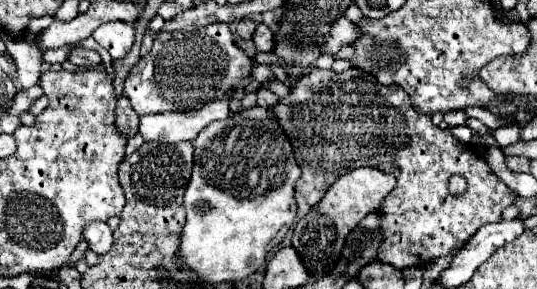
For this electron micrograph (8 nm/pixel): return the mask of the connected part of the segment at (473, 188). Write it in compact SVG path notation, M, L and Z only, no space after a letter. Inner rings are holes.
M350 68L346 72L340 72L340 74L334 74L332 70L312 70L308 76L302 76L296 86L292 86L292 94L286 96L280 104L272 106L274 112L276 112L276 118L280 120L280 126L284 128L286 136L290 138L292 142L292 148L294 148L294 156L296 156L296 162L298 166L302 168L302 178L298 180L296 184L296 200L298 200L298 216L306 216L310 212L310 208L314 208L326 194L326 190L346 172L354 170L354 168L362 168L362 166L378 166L380 162L392 162L400 168L400 174L398 174L398 184L396 188L384 198L378 214L380 214L380 232L382 232L382 242L380 242L380 248L378 248L378 262L384 262L384 264L390 264L394 266L396 270L404 270L404 268L414 268L414 266L424 266L428 260L434 260L434 258L440 258L440 256L448 256L450 252L458 252L464 244L464 240L468 240L468 236L472 236L480 226L484 224L490 224L490 222L500 222L502 220L502 210L510 204L514 204L514 200L518 198L518 194L514 194L488 166L488 162L476 152L472 150L472 146L466 146L462 144L456 136L452 136L448 130L442 130L438 126L432 124L430 116L424 116L420 112L416 112L412 106L410 106L410 100L408 100L408 94L402 90L402 88L386 88L382 86L380 82L376 82L372 76L368 76L368 72L360 72L356 68ZM450 176L464 176L466 178L466 192L460 194L460 196L452 196L448 192L448 180Z

